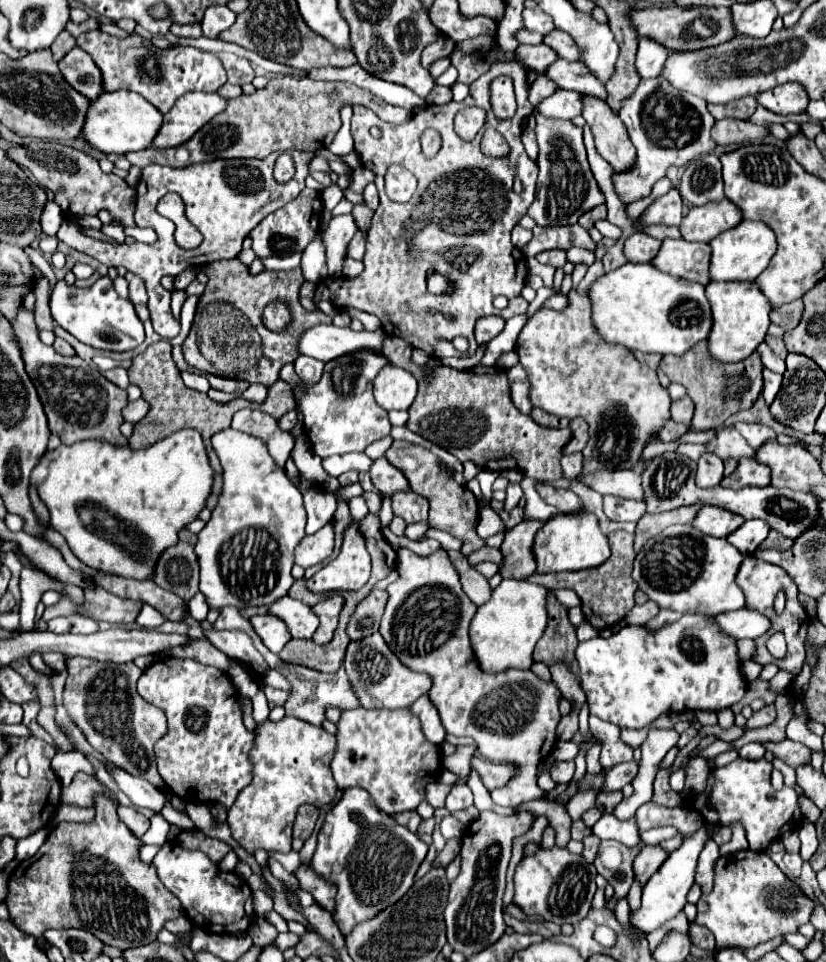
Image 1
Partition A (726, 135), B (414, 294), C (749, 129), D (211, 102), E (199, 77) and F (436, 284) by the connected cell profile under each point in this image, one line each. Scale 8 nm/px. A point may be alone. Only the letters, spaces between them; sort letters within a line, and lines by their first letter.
A C
B
D
E
F

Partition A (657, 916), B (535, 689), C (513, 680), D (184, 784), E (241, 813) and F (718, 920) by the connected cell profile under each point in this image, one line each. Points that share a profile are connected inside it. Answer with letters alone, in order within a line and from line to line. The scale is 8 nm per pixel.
A
B C
D
E
F

